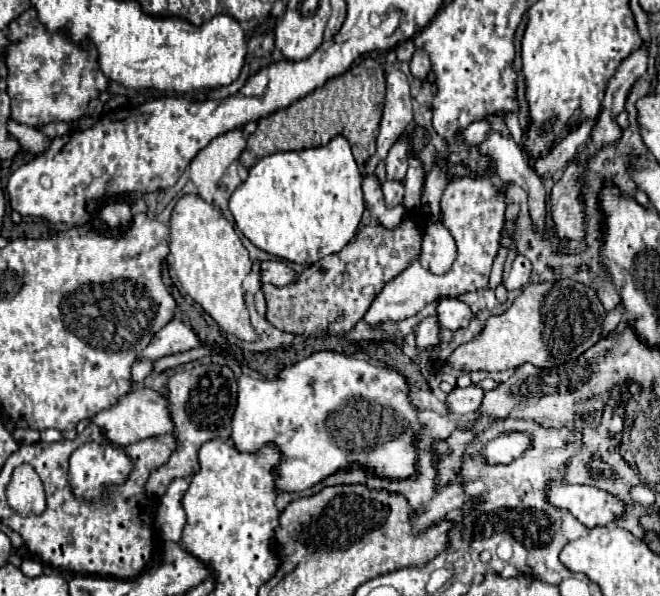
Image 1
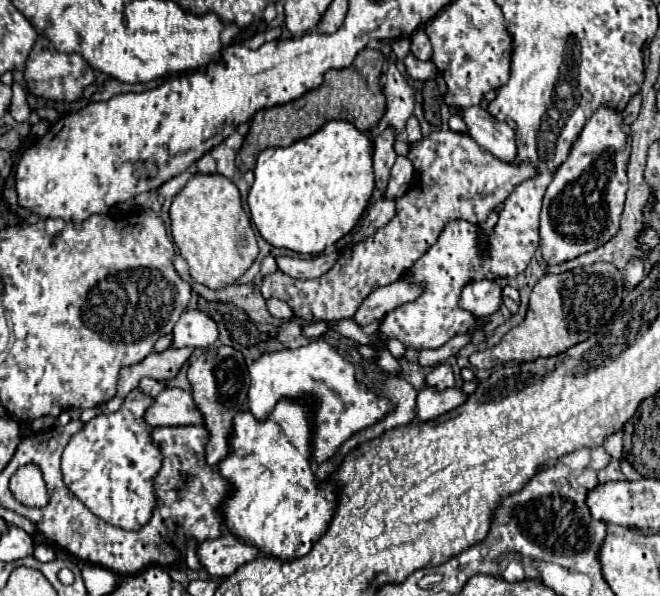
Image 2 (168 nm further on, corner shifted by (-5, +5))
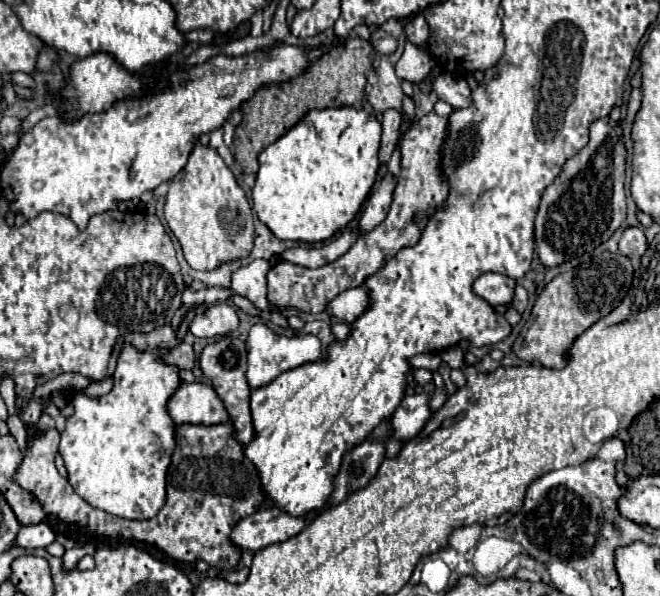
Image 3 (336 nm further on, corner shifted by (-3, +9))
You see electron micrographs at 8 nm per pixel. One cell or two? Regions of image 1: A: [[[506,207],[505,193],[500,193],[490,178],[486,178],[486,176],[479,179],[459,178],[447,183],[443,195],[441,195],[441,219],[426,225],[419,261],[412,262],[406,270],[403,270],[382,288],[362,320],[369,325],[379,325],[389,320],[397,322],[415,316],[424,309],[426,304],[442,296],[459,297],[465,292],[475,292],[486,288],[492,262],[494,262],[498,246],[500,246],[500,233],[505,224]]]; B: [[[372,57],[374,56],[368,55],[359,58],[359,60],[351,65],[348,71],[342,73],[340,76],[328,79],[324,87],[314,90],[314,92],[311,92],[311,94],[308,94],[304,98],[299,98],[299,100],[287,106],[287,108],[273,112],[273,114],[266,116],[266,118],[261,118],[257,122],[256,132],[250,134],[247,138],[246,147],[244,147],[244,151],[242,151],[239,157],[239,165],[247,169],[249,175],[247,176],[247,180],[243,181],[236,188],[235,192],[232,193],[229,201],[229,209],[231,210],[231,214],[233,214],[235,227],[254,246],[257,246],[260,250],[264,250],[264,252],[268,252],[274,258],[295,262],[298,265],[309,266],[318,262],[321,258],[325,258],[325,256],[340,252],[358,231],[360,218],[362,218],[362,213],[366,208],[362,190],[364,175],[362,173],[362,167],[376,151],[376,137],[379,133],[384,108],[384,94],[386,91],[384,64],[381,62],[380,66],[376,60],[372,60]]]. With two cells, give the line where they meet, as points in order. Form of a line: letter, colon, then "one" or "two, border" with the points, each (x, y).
A: two, border (441, 218), (456, 246), (456, 256), (451, 266), (444, 273), (436, 274), (419, 261)
B: two, border (361, 168), (353, 158), (349, 143), (339, 134), (323, 145), (264, 155), (248, 170)

